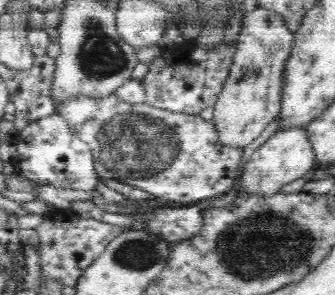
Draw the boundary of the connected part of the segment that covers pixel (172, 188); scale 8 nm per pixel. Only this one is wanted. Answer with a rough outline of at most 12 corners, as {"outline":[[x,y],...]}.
{"outline":[[116,96],[58,114],[102,182],[192,205],[243,152],[213,121]]}

